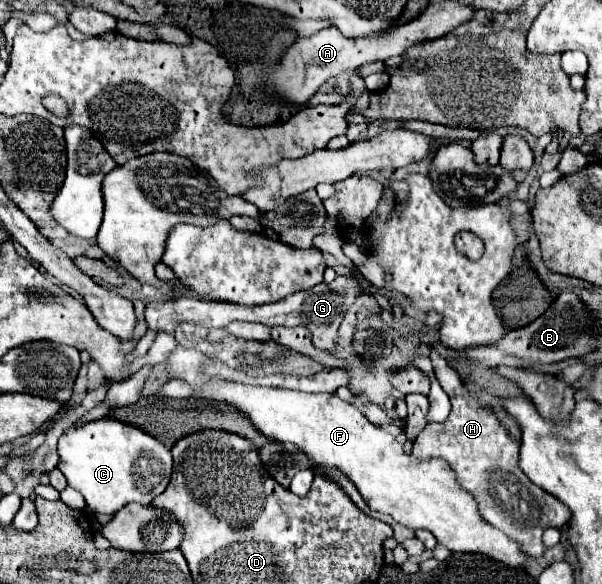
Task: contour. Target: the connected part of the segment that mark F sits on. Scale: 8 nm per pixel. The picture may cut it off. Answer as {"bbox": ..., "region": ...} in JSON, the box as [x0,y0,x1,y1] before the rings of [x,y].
{"bbox":[167,346,527,566],"region":[[[177,346],[167,358],[167,380],[183,380],[193,388],[195,400],[225,402],[237,408],[265,438],[279,444],[293,444],[315,462],[317,472],[329,468],[341,470],[359,490],[371,510],[389,514],[411,530],[429,530],[439,544],[453,552],[485,554],[509,566],[523,566],[527,556],[505,538],[501,530],[479,518],[475,500],[455,482],[455,474],[437,458],[419,460],[407,454],[403,446],[379,426],[373,426],[355,406],[343,402],[337,394],[309,394],[287,388],[269,388],[225,380],[205,372],[207,364],[217,362],[215,356]]]}

